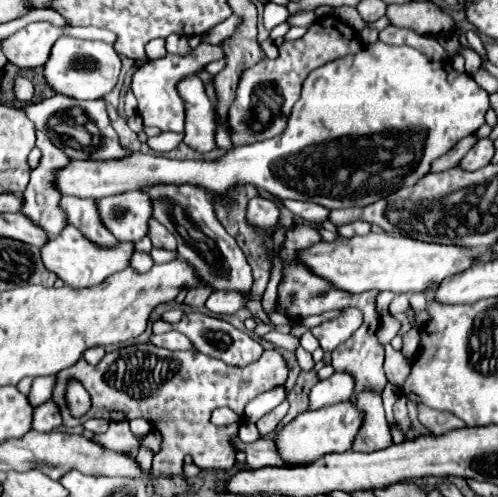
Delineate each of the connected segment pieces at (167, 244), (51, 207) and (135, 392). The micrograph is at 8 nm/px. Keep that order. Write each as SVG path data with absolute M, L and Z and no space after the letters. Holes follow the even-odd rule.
M156 219L148 221L148 237L152 241L152 247L158 247L158 249L168 249L168 251L174 251L176 249L176 239L172 237L172 233L160 225Z
M36 131L36 147L42 151L42 159L40 159L40 165L32 171L30 183L22 195L24 197L24 209L20 209L20 213L24 217L28 217L32 223L40 225L48 235L58 235L66 227L66 219L64 219L64 211L60 211L60 207L58 207L60 193L52 185L52 177L54 177L52 173L56 171L56 167L64 167L70 159L64 155L64 151L60 151L56 145L52 145L52 141L42 131Z
M140 343L140 345L108 351L98 365L88 365L84 359L80 359L76 365L60 371L56 375L58 383L54 387L52 399L58 403L58 407L62 411L64 427L78 427L92 417L100 417L100 419L108 419L108 421L130 421L130 419L142 417L142 419L156 423L156 429L162 435L162 449L154 455L152 477L154 479L156 477L174 477L174 475L184 477L182 465L184 465L186 453L190 453L194 457L194 463L198 467L222 469L222 471L230 469L234 465L234 455L236 455L236 447L232 445L232 437L238 437L240 421L234 425L228 425L228 427L216 427L210 421L210 413L218 407L230 407L242 419L246 403L264 391L284 385L286 375L288 375L288 367L286 367L284 357L278 351L264 351L258 361L254 361L246 367L230 367L224 361L218 361L214 357L208 357L208 355L202 355L196 351L168 351L168 349L156 347L152 343ZM70 379L80 381L84 385L84 389L90 393L92 407L84 417L72 417L70 409L66 407L66 385Z

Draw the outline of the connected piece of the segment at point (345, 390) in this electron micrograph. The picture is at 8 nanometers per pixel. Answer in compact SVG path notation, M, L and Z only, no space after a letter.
M334 373L332 377L318 381L310 393L310 409L322 409L340 401L348 401L354 393L352 373Z

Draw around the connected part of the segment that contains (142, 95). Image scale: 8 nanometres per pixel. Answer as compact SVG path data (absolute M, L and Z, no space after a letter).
M200 43L192 53L188 55L166 55L162 59L148 61L146 65L138 67L132 75L132 91L138 99L138 115L144 119L146 127L158 127L162 131L174 131L182 133L184 131L184 101L178 95L178 81L182 81L188 75L202 71L208 63L222 59L224 51L220 45L210 45L210 43Z

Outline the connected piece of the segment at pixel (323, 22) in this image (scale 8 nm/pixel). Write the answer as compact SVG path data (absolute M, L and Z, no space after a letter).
M336 15L318 17L318 21L310 25L308 33L302 39L284 41L280 45L278 59L264 59L242 73L236 101L232 103L228 113L232 143L238 147L238 145L250 145L256 141L266 141L280 135L294 103L300 97L300 89L308 73L328 61L334 61L338 57L358 53L358 51L362 51L358 33L350 29L344 21L340 21Z

